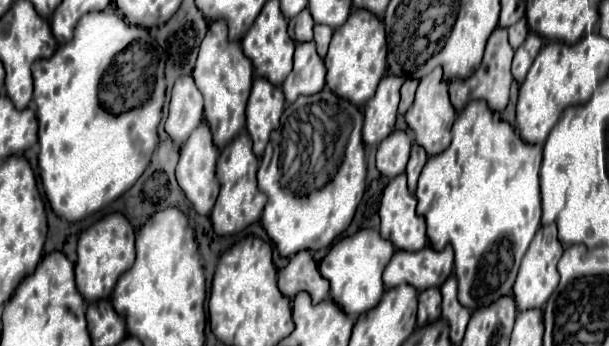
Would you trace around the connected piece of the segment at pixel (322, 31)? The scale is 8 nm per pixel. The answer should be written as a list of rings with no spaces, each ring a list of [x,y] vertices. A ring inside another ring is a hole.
[[[315,24],[315,44],[317,44],[317,52],[319,56],[323,58],[327,54],[327,46],[329,46],[329,40],[331,40],[331,32],[333,28],[327,28],[325,24]]]

